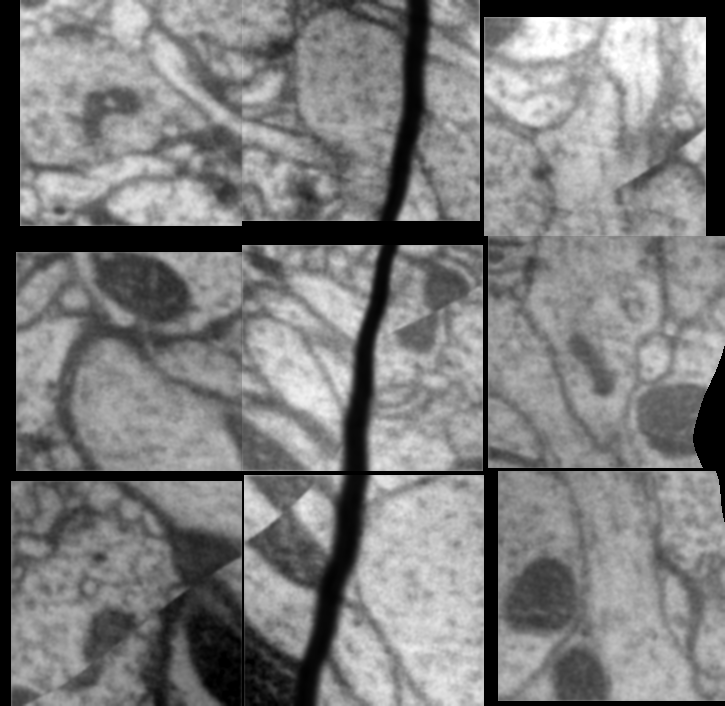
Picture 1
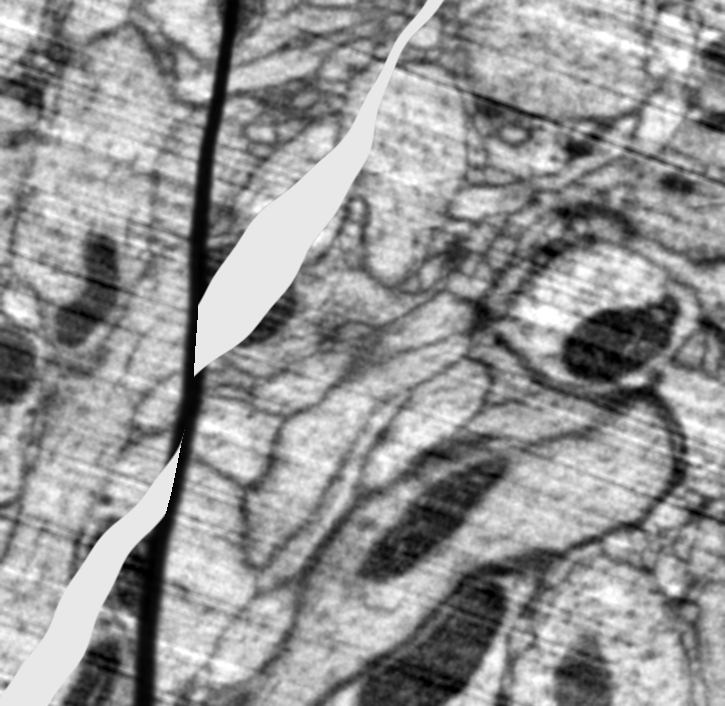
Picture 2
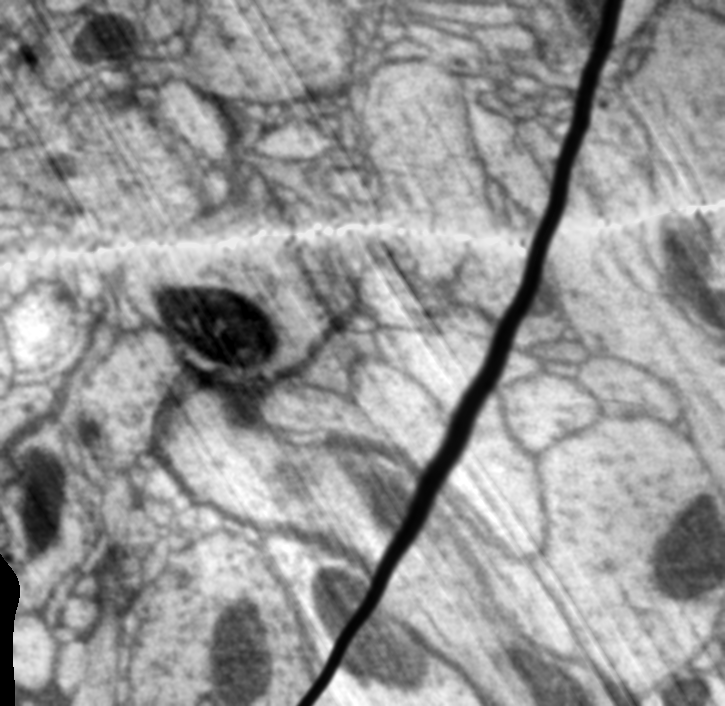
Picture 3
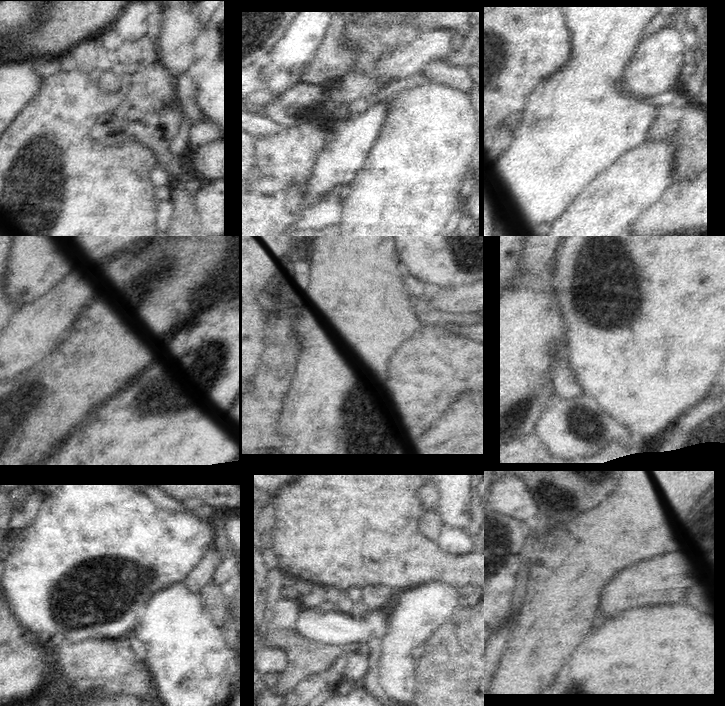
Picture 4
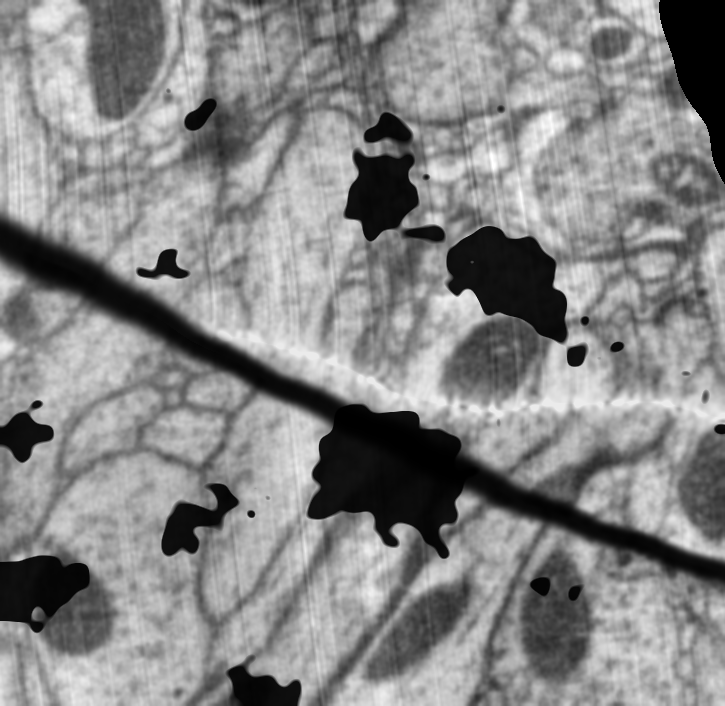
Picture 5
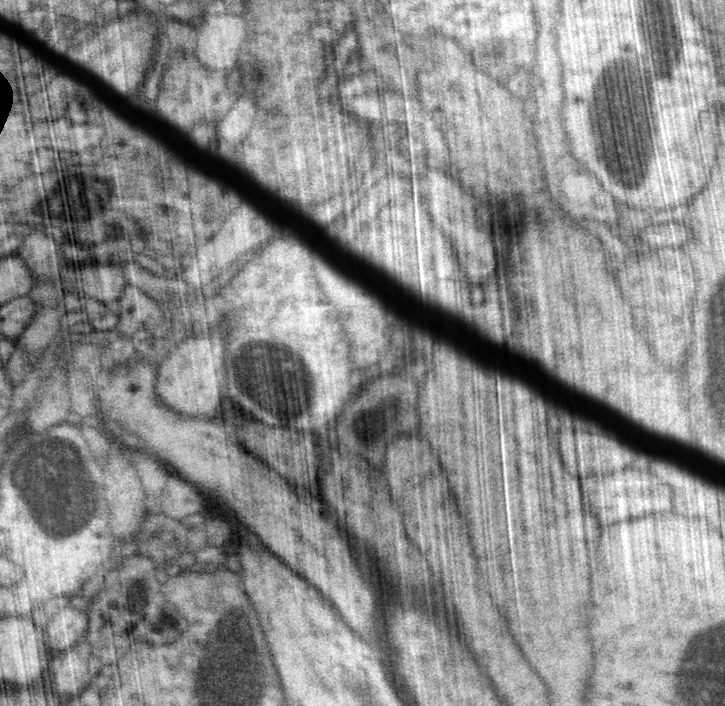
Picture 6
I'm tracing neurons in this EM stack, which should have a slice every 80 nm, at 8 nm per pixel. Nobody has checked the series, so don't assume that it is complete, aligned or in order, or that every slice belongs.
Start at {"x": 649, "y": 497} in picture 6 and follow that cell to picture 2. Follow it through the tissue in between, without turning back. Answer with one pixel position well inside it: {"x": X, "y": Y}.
{"x": 239, "y": 438}

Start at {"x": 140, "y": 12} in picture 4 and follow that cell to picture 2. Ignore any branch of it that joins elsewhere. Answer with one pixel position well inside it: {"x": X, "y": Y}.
{"x": 671, "y": 513}

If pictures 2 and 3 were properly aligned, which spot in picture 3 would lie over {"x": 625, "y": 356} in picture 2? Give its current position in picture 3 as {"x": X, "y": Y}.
{"x": 205, "y": 332}

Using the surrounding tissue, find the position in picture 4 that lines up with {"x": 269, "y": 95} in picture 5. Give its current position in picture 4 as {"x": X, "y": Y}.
{"x": 384, "y": 73}

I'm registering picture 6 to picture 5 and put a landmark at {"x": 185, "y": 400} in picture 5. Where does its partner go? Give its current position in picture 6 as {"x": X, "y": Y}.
{"x": 625, "y": 459}

